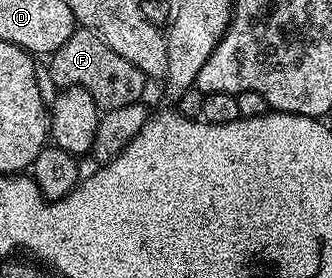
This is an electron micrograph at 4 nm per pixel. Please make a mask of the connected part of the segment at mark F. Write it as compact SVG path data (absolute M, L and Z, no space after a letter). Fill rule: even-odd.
M76 29L60 49L49 56L48 68L52 81L58 89L64 87L79 87L88 89L97 101L99 108L111 111L120 109L129 103L139 102L143 98L142 90L148 86L146 75L132 65L132 61L124 61L116 49L112 49L94 31Z

